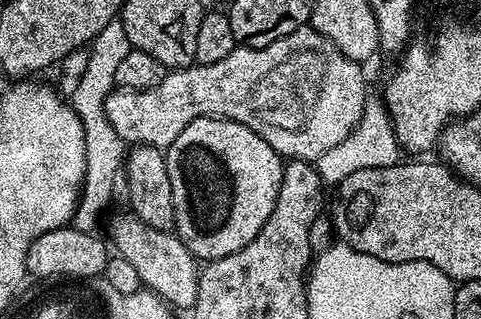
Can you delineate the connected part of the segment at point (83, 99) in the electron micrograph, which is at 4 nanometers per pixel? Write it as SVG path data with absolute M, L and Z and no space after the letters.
M115 18L108 22L101 32L92 39L88 51L88 60L74 88L70 105L81 118L85 126L86 142L86 180L79 197L79 206L74 214L72 226L81 233L97 231L98 216L109 204L116 182L116 176L121 173L125 157L126 144L119 138L115 128L108 122L106 114L106 99L116 86L117 67L120 66L126 54L130 52L130 39L124 33L121 19Z

